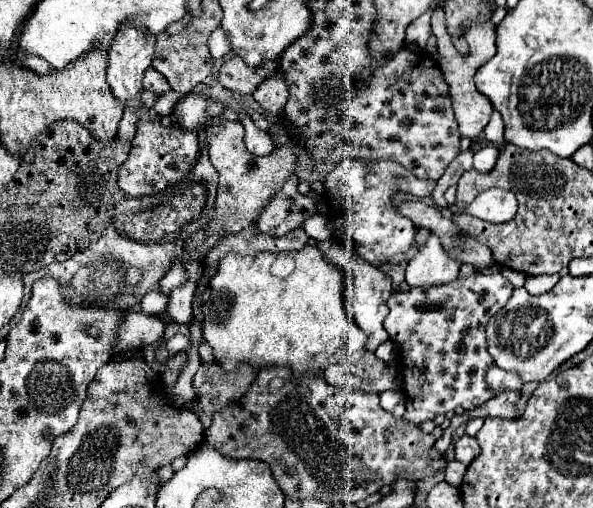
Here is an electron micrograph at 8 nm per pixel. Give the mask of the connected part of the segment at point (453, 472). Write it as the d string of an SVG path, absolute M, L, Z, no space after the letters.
M452 460L452 462L448 462L448 466L446 466L446 474L444 474L446 478L444 478L444 482L458 488L458 486L462 484L464 472L466 472L466 464L462 464L462 462L458 462L458 460Z

